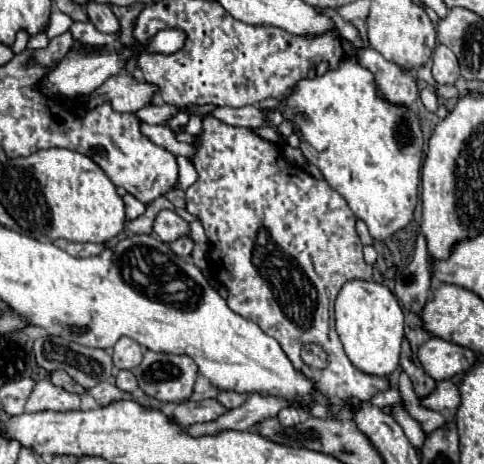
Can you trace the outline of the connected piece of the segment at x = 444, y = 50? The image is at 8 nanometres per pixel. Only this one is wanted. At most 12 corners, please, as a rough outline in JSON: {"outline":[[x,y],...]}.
{"outline":[[438,44],[432,60],[434,80],[454,84],[458,60],[448,46]]}

